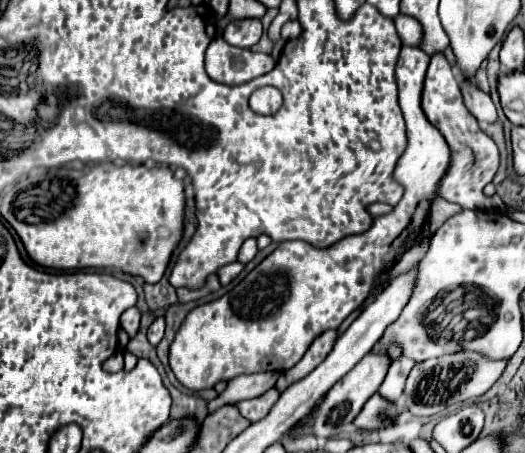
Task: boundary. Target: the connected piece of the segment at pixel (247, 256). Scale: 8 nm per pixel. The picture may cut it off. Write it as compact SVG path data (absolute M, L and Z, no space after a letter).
M248 239L242 247L240 247L240 251L238 251L238 261L240 263L248 263L254 255L256 255L256 239Z

